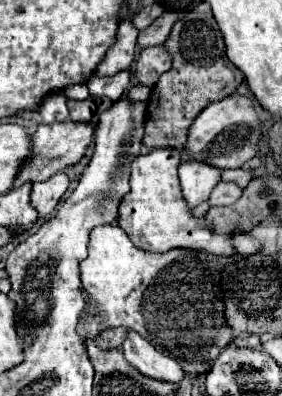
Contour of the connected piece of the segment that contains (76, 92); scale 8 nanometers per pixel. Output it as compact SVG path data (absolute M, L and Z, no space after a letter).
M86 84L68 86L63 92L67 98L78 101L85 100L90 96Z

